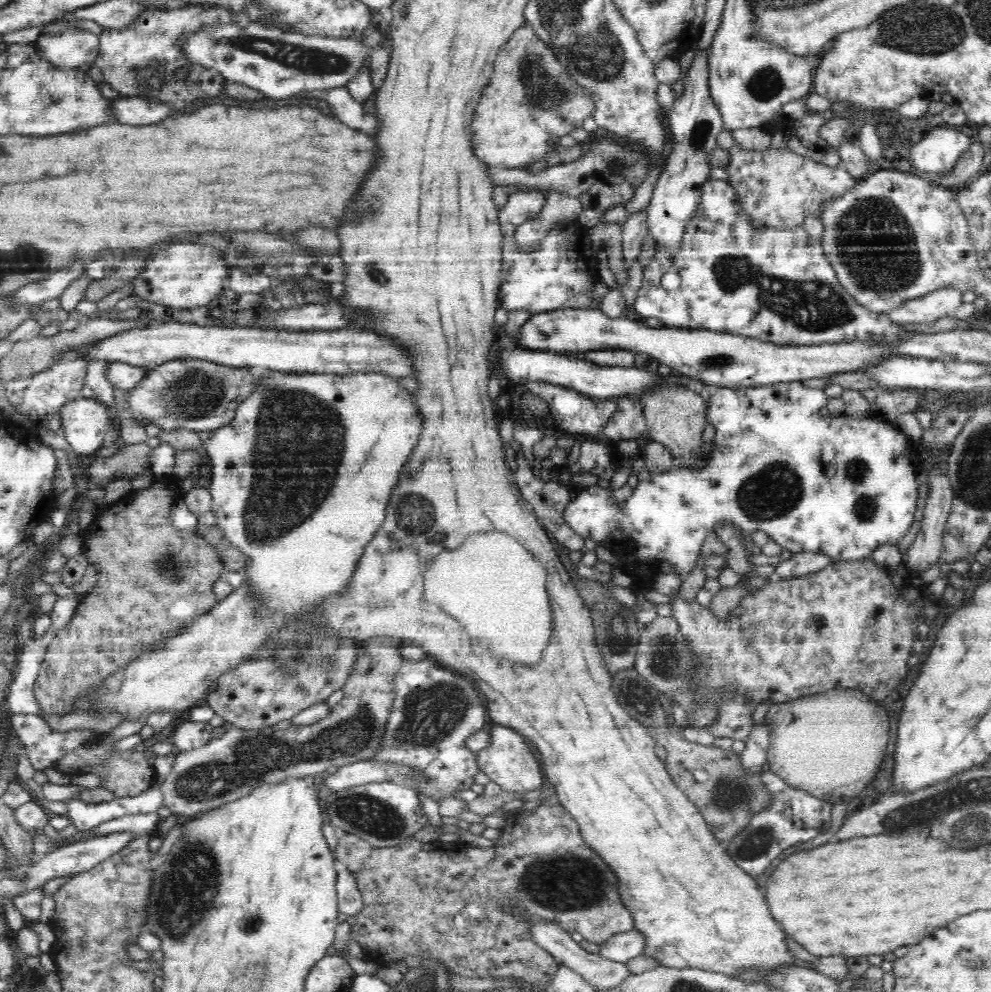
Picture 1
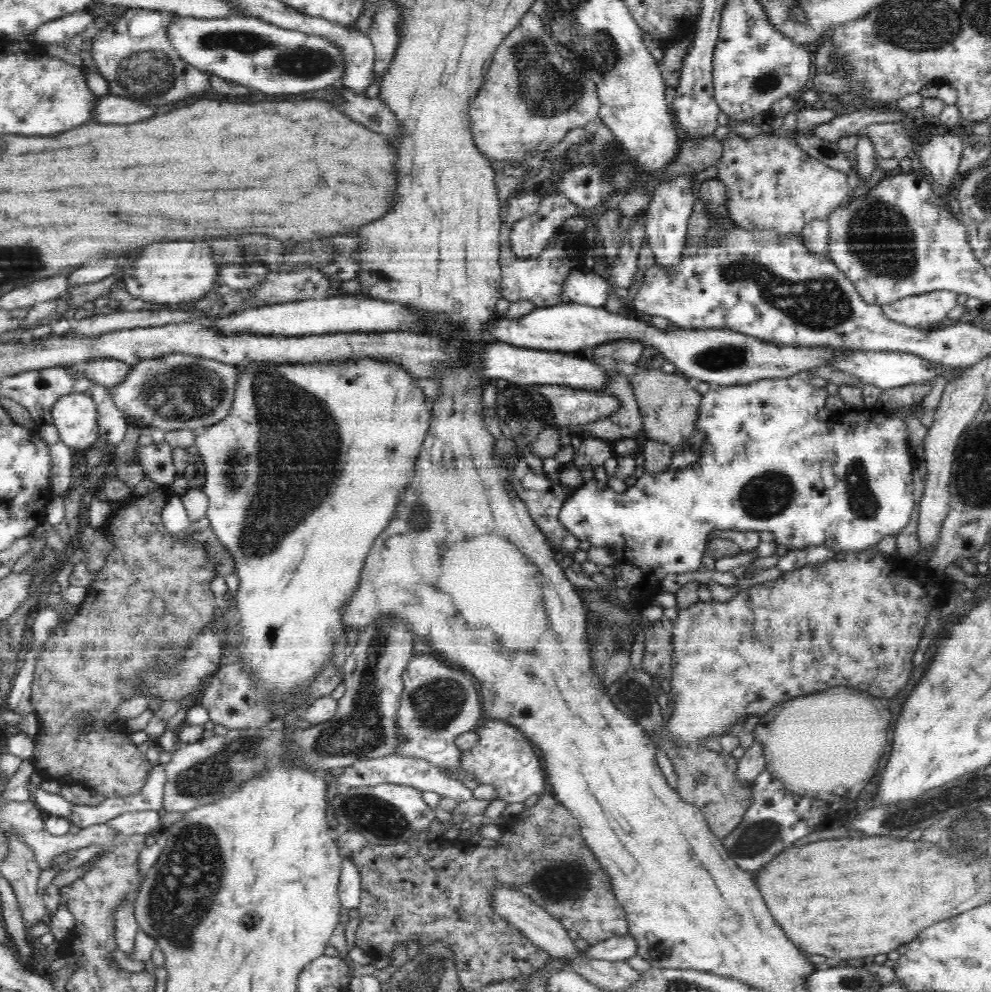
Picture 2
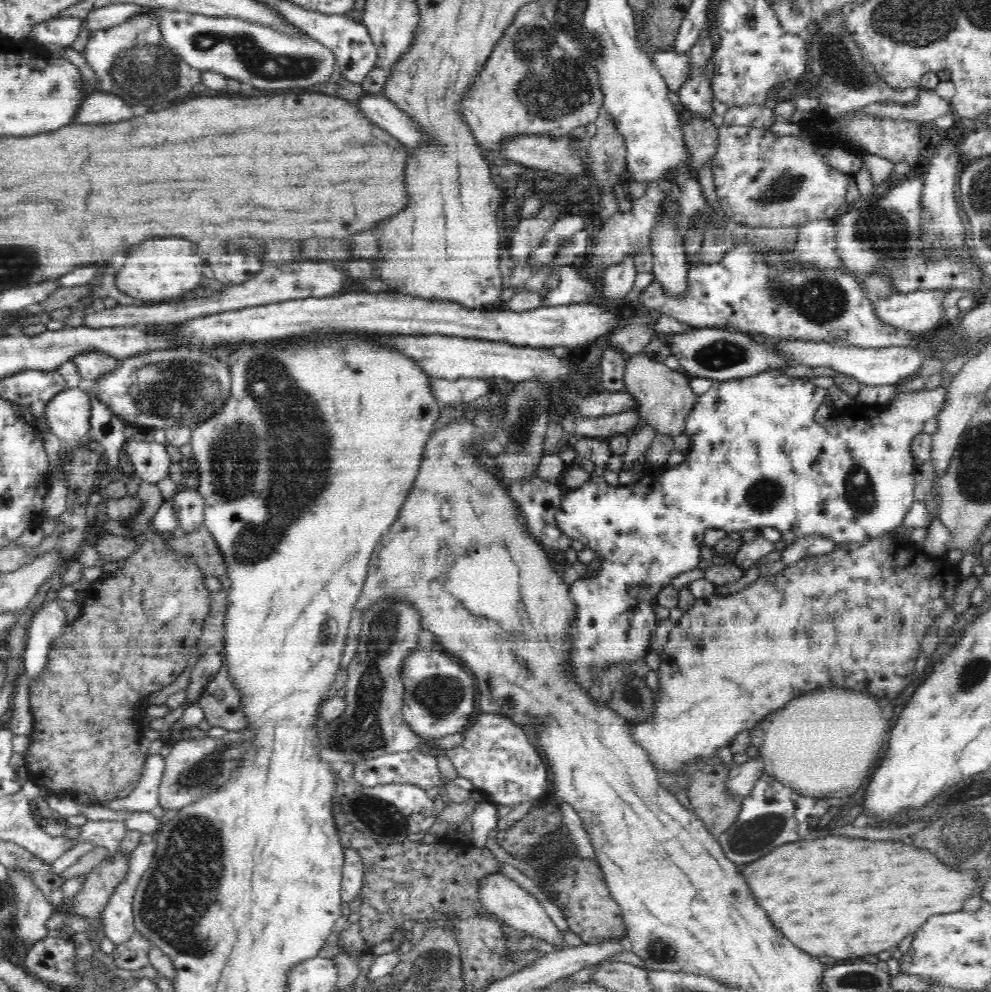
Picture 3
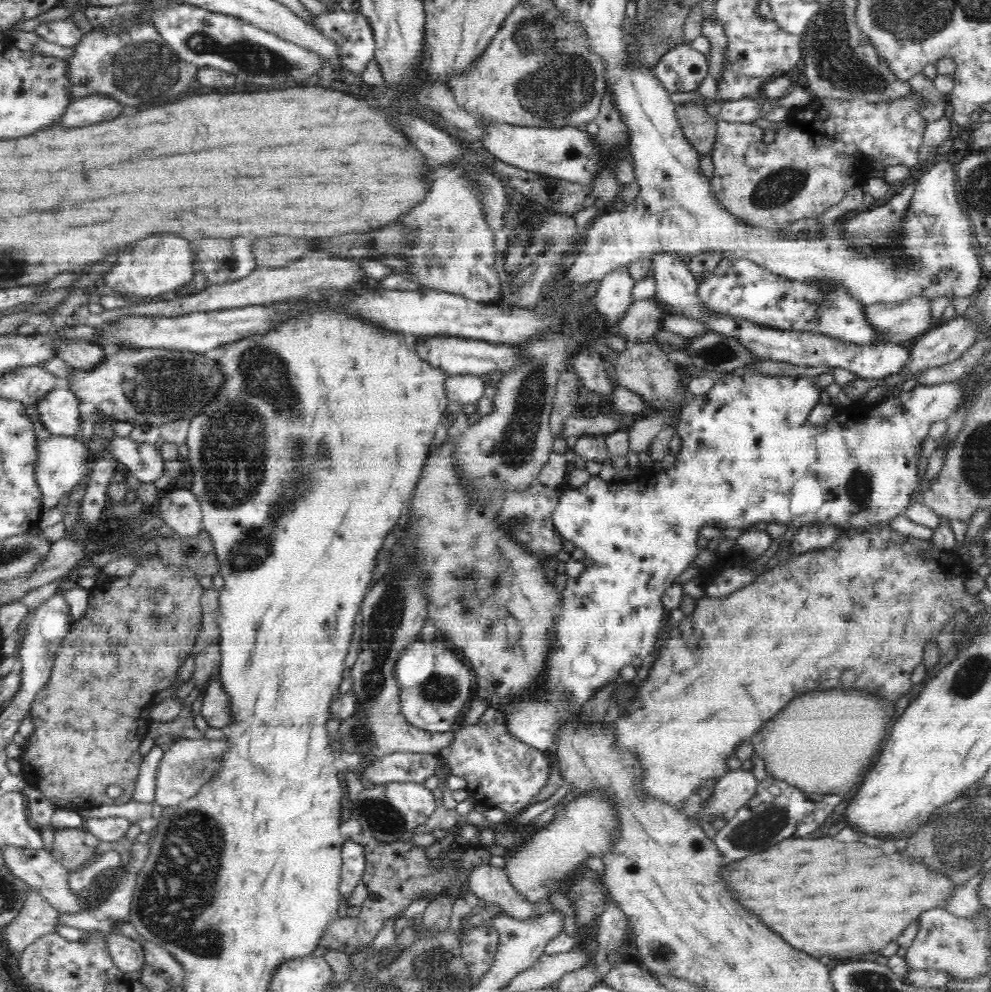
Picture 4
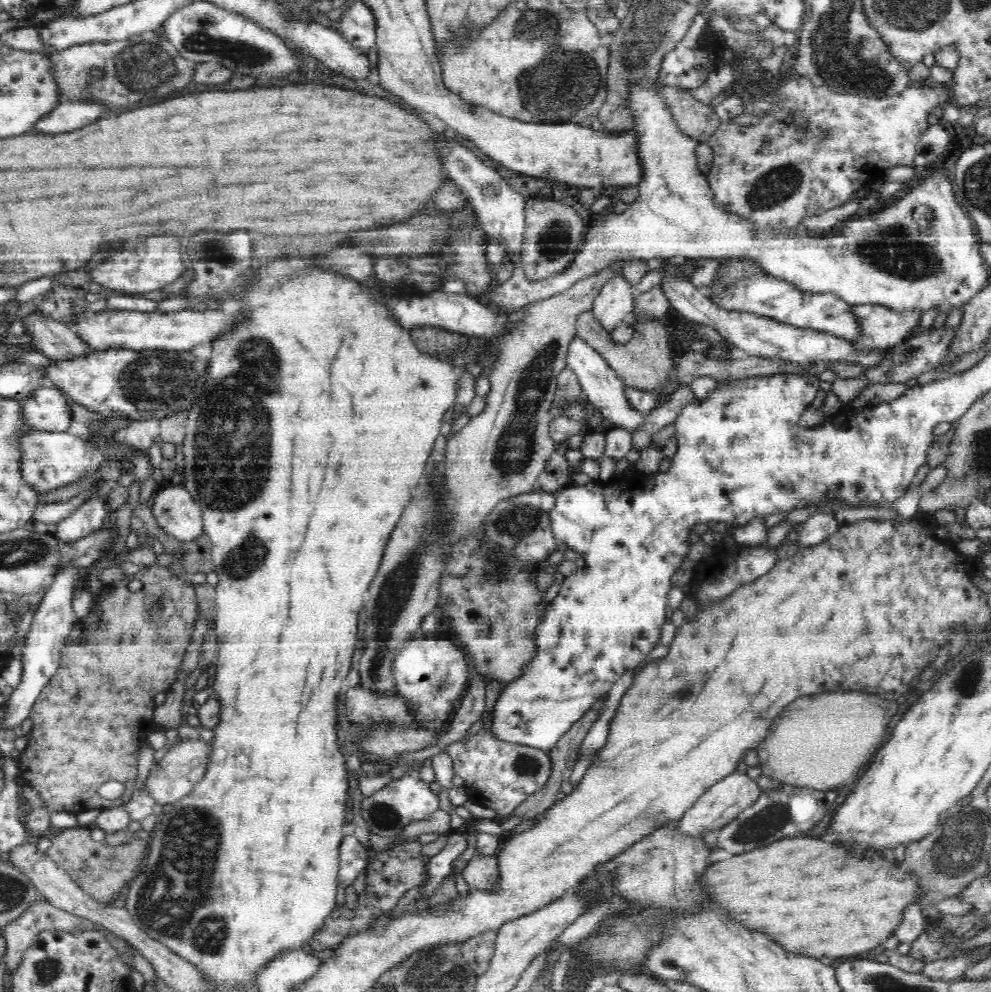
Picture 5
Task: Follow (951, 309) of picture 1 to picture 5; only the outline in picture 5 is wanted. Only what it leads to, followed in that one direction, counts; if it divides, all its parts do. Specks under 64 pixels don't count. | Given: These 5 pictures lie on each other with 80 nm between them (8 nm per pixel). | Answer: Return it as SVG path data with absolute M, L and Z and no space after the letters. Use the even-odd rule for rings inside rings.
M882 305L854 306L852 313L856 315L861 330L864 330L864 336L850 341L861 350L883 350L898 344L914 334L922 314L919 310L898 312Z

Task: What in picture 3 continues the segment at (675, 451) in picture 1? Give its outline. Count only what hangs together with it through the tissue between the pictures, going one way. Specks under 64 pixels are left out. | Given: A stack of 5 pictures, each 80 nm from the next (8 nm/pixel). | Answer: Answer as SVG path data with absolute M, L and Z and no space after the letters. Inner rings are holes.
M643 352L630 355L626 359L623 381L626 391L633 394L636 399L641 423L654 427L655 432L660 436L674 438L684 434L687 416L698 402L698 395L690 388L688 377L678 370L670 369L664 361L659 362Z

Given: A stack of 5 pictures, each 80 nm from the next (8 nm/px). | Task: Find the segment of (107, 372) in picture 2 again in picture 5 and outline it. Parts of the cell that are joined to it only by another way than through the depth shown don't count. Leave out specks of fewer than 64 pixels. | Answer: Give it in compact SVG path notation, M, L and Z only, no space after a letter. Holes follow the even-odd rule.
M38 310L22 316L21 320L25 324L27 334L30 334L30 343L48 358L75 359L94 351L89 350L72 324L54 321Z

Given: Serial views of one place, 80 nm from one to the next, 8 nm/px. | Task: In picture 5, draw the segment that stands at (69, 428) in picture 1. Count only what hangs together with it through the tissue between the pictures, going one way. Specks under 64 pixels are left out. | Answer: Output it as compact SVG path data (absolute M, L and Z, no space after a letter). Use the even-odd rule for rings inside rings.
M54 386L34 389L21 403L24 420L33 431L62 433L72 420L66 396Z

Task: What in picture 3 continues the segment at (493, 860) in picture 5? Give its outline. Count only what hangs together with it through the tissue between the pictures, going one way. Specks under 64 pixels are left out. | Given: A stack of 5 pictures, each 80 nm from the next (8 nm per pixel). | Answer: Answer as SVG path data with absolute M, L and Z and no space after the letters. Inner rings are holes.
M501 872L486 876L484 880L480 880L480 893L483 905L491 914L495 914L502 919L502 922L516 930L520 930L524 935L538 938L545 949L549 949L552 946L562 946L564 949L567 947L564 940L564 932L558 930L557 926L544 911L544 908L540 906L538 900L508 876L502 876Z

